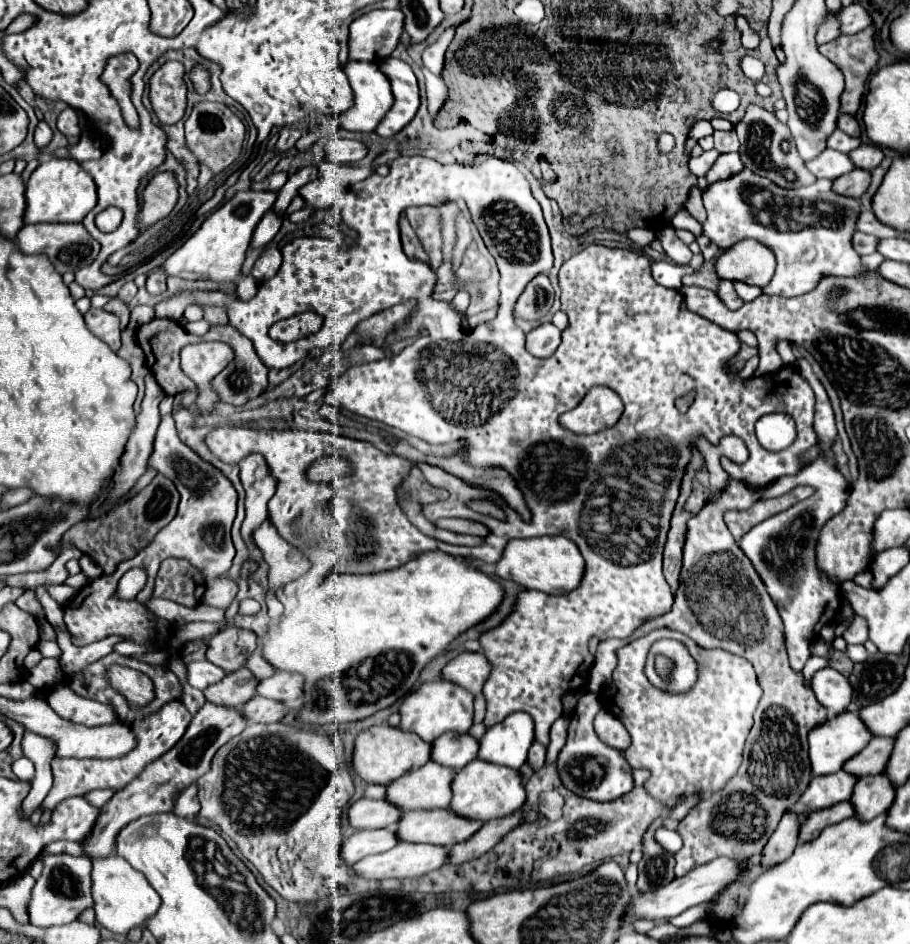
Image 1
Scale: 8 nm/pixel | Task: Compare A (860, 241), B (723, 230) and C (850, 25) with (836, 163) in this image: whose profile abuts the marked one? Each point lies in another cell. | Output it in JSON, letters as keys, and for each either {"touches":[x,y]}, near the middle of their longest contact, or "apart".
{"A":"apart","B":{"touches":[826,178]},"C":"apart"}

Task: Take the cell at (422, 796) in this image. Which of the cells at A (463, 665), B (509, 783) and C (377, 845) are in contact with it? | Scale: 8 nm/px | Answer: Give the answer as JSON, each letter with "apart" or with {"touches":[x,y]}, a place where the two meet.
{"A":"apart","B":{"touches":[451,789]},"C":"apart"}

